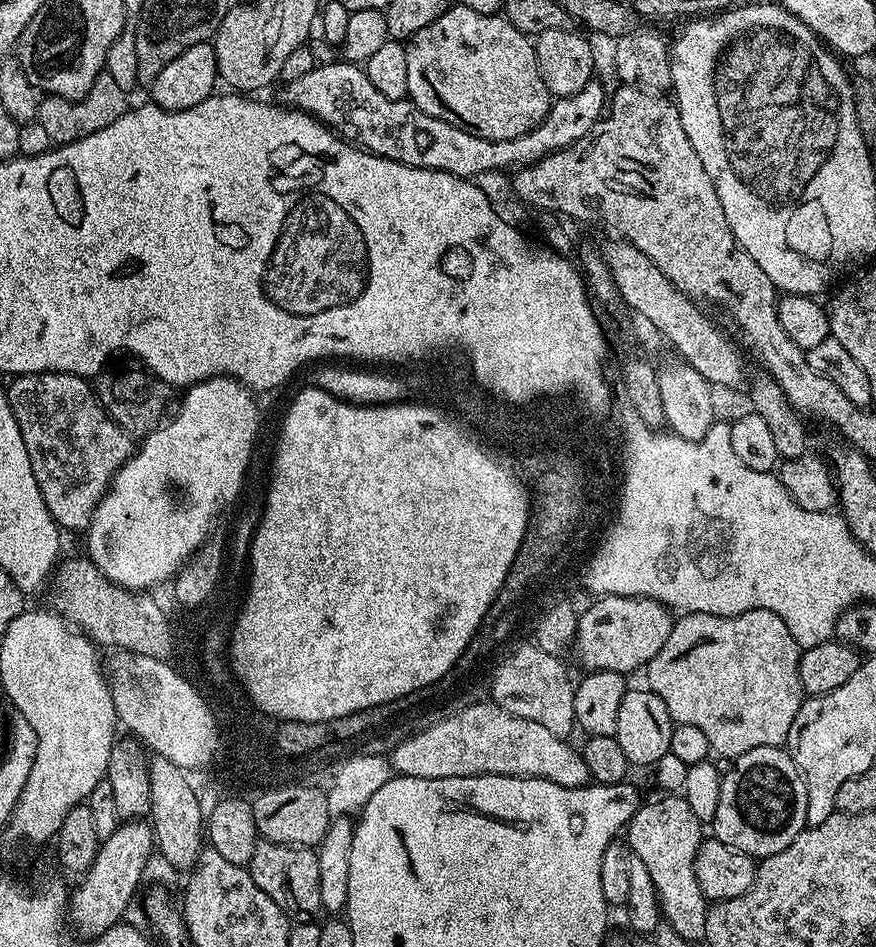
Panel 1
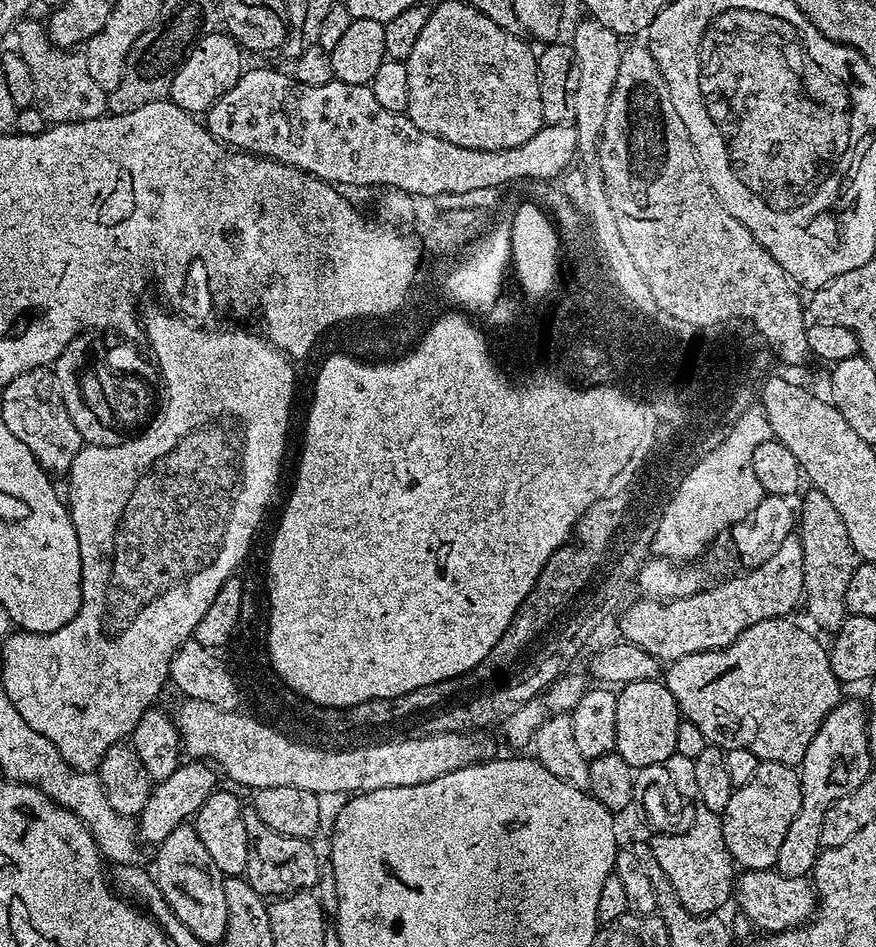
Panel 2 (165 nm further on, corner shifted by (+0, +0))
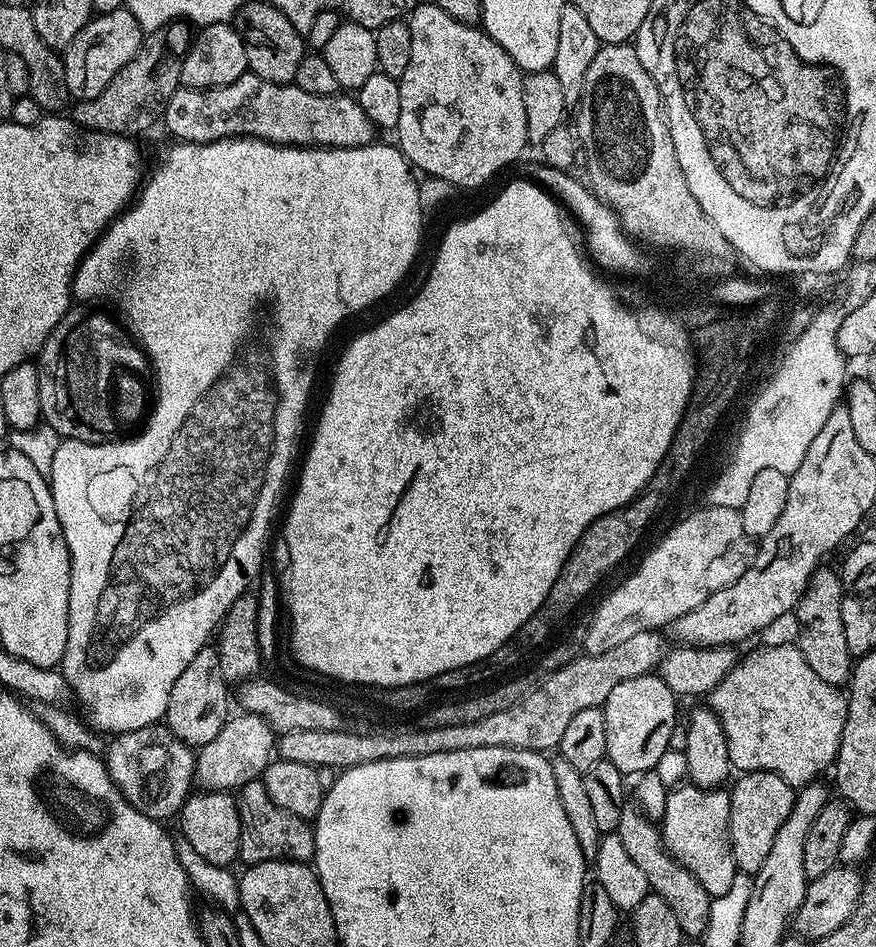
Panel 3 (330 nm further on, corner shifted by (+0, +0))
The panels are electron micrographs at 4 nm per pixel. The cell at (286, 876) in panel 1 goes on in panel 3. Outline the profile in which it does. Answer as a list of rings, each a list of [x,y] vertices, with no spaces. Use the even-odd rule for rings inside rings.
[[[263,779],[246,782],[235,793],[240,819],[240,855],[245,865],[271,860],[299,860],[308,862],[316,855],[316,834],[309,821],[294,814],[286,814],[282,806],[270,802]]]

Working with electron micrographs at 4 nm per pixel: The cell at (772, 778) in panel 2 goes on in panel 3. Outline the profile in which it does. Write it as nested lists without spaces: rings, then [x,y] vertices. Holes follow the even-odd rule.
[[[745,772],[739,779],[730,788],[730,842],[737,869],[754,874],[766,862],[774,837],[794,806],[796,792],[773,772]]]

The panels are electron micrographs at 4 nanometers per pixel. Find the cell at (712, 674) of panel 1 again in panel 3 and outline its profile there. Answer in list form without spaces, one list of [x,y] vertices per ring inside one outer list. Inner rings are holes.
[[[795,643],[760,648],[745,660],[743,657],[734,670],[730,670],[730,674],[726,674],[726,678],[714,686],[710,694],[710,707],[722,722],[726,746],[730,750],[730,762],[737,773],[773,772],[794,790],[819,781],[820,775],[835,765],[848,713],[845,693],[837,685],[818,678]]]

